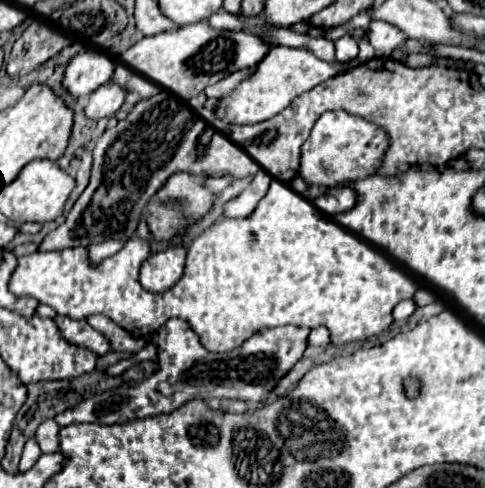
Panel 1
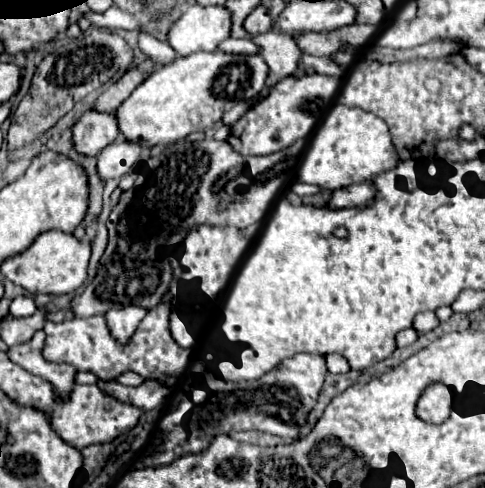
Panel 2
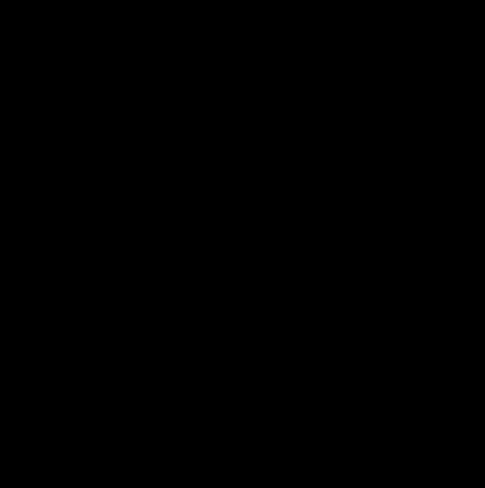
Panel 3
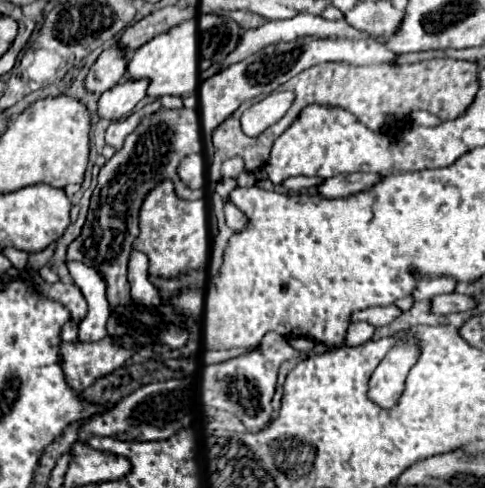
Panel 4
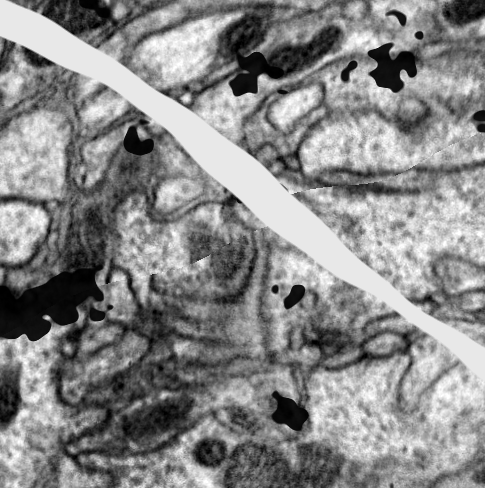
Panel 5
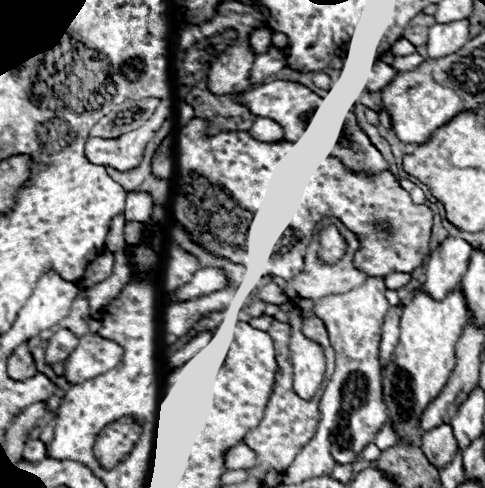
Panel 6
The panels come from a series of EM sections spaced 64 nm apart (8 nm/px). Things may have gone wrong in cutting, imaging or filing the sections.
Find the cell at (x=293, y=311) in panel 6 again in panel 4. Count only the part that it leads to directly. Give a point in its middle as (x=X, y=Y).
(x=261, y=74)

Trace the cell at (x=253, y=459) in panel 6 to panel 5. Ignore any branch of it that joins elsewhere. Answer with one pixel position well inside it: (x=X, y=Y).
(x=410, y=112)

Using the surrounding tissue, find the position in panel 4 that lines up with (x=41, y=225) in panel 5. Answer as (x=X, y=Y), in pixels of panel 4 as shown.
(x=62, y=210)

